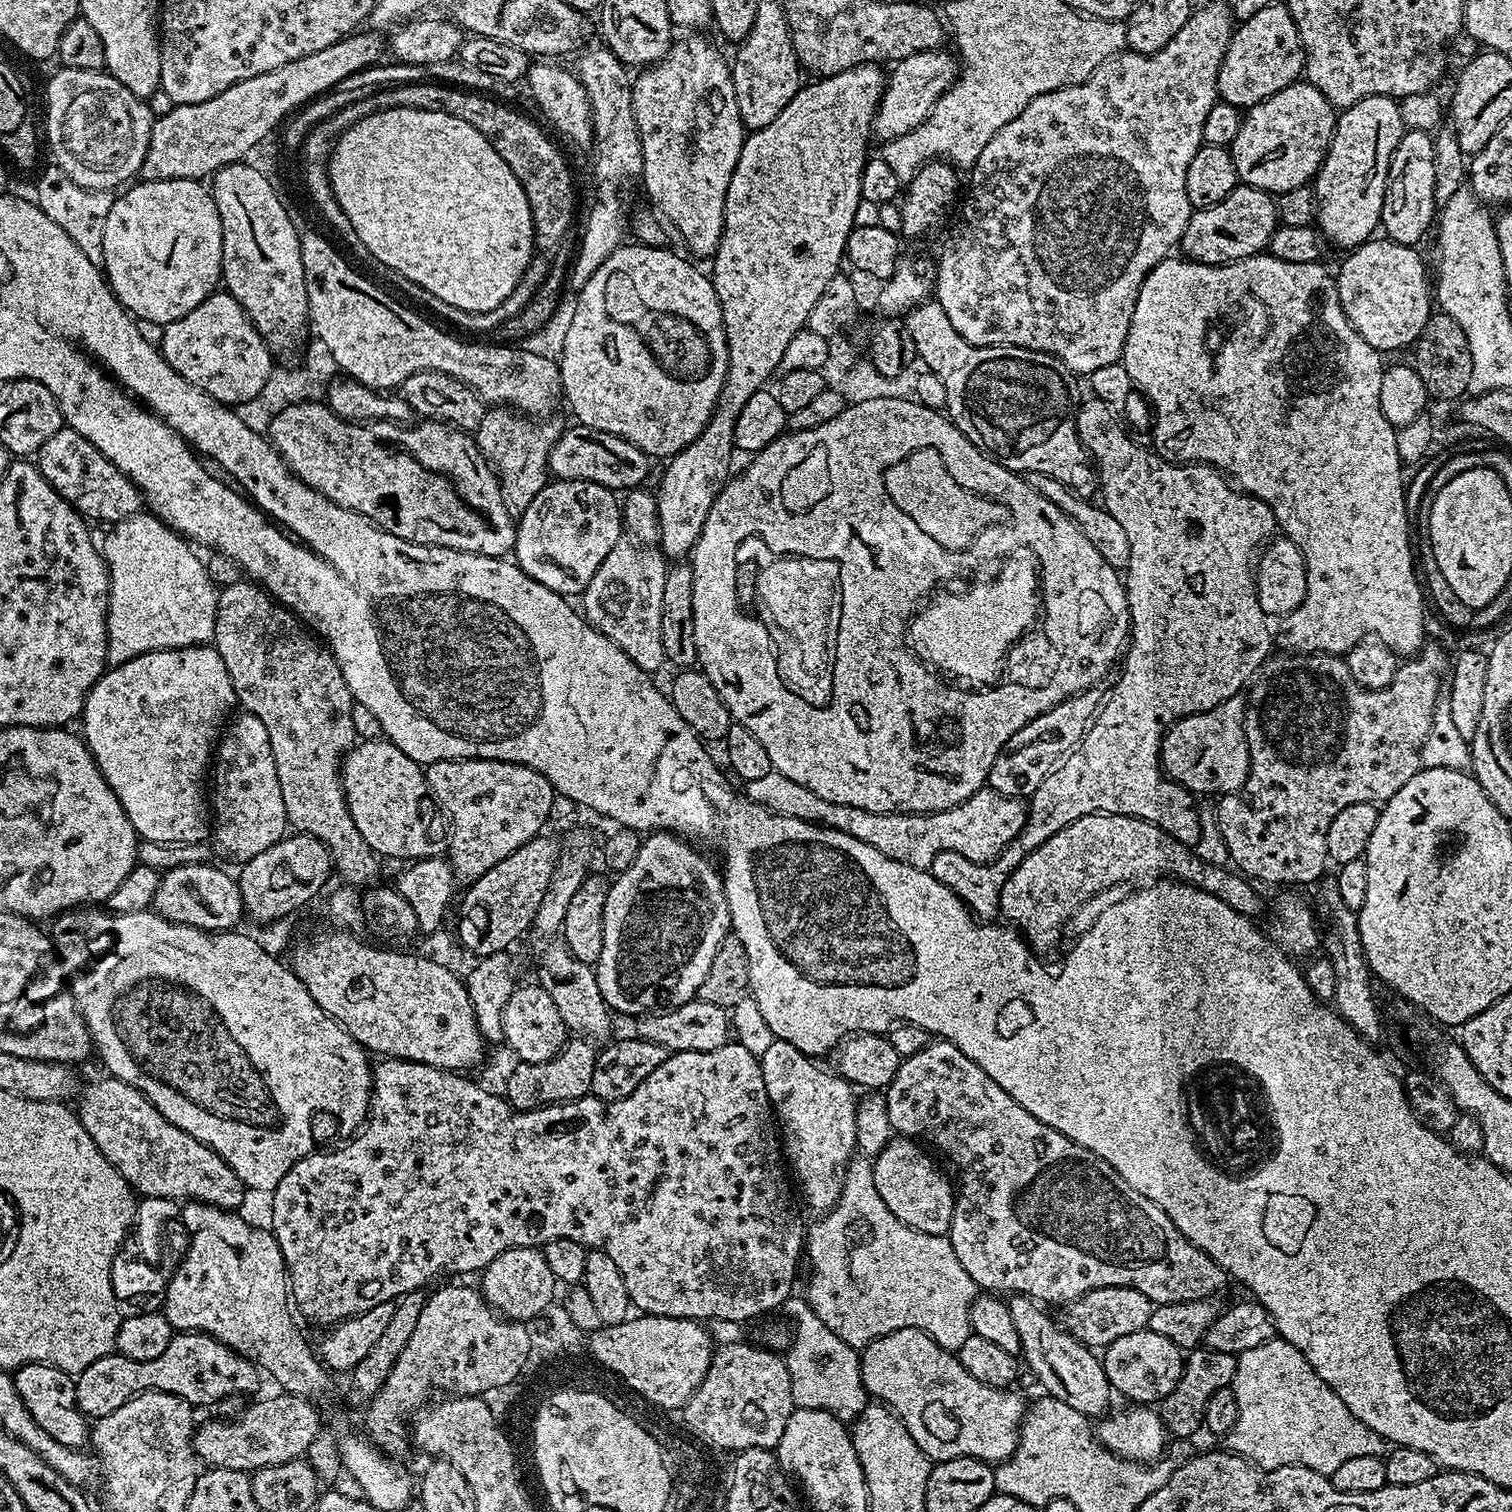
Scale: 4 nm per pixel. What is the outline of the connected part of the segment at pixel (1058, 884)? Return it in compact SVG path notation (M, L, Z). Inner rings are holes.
M1095 812L1070 822L1070 826L1058 830L1058 834L1054 834L1049 840L1042 842L1042 846L1029 852L1028 857L1011 872L1002 886L999 915L1005 916L1003 919L1009 925L1019 929L1030 941L1033 949L1039 950L1043 944L1051 942L1052 935L1071 918L1072 911L1083 900L1090 899L1095 892L1112 888L1123 880L1147 881L1149 878L1171 878L1181 884L1193 884L1203 892L1214 894L1218 902L1226 902L1226 906L1249 918L1257 918L1256 916L1262 915L1263 912L1265 915L1266 912L1266 900L1264 904L1263 898L1260 897L1261 889L1239 871L1228 866L1210 865L1189 845L1178 842L1157 824L1151 824L1148 820L1140 820L1136 816L1119 816L1113 812Z

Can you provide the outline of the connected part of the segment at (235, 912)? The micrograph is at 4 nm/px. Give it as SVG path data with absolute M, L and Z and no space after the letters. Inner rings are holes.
M212 862L180 865L165 871L160 878L158 894L152 908L159 916L175 924L204 928L207 932L223 932L237 927L245 915L240 885L228 872L215 868Z

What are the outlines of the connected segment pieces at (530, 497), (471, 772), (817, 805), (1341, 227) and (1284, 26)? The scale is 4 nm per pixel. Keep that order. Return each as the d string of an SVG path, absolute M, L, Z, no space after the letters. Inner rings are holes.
M492 406L485 411L482 422L477 426L474 439L480 453L488 461L500 482L504 503L513 513L519 514L534 502L534 494L549 483L548 459L556 439L560 437L561 425L537 422L508 406Z
M439 760L427 765L426 775L435 803L439 807L441 804L452 819L452 845L447 855L450 857L452 875L459 883L461 880L461 885L467 886L473 880L482 878L482 874L498 866L502 858L510 858L514 850L526 846L526 842L541 835L545 831L544 824L549 823L554 789L552 783L533 768L507 764L504 760Z
M778 771L766 774L763 778L754 778L747 781L746 795L755 804L760 804L764 808L769 808L771 812L777 812L790 818L802 818L811 824L823 824L826 828L833 828L842 834L850 834L850 838L858 838L858 842L866 842L866 846L874 846L874 850L882 850L890 858L898 862L906 862L915 868L931 869L934 858L940 852L957 852L965 856L967 860L972 860L976 864L987 864L988 861L996 859L1002 849L1022 830L1022 826L1028 817L1028 804L1018 796L1003 796L987 786L979 788L973 796L966 798L953 808L947 808L941 812L925 812L923 814L905 814L903 812L871 812L855 808L849 804L835 804L826 802L826 798L818 798L806 786L798 786L790 778L786 778Z
M1367 96L1337 115L1328 153L1314 177L1317 199L1315 223L1329 245L1337 244L1338 247L1344 248L1343 250L1351 250L1377 235L1381 227L1384 191L1388 185L1388 167L1405 131L1400 105L1390 96Z
M1274 2L1258 14L1239 21L1238 27L1230 38L1230 46L1222 58L1222 66L1218 70L1219 99L1230 102L1236 108L1247 110L1258 102L1278 94L1286 86L1297 83L1304 76L1304 47L1298 34L1298 26L1294 26L1294 18L1290 14L1287 3Z

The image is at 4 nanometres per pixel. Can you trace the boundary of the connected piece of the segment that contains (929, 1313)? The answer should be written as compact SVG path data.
M853 1155L836 1205L807 1229L806 1264L812 1267L806 1291L808 1305L851 1348L862 1350L871 1340L903 1328L917 1328L937 1338L969 1335L970 1306L976 1301L978 1289L970 1274L962 1270L951 1240L947 1236L922 1234L890 1214L886 1202L882 1202L882 1194L874 1186L872 1160L867 1156Z

